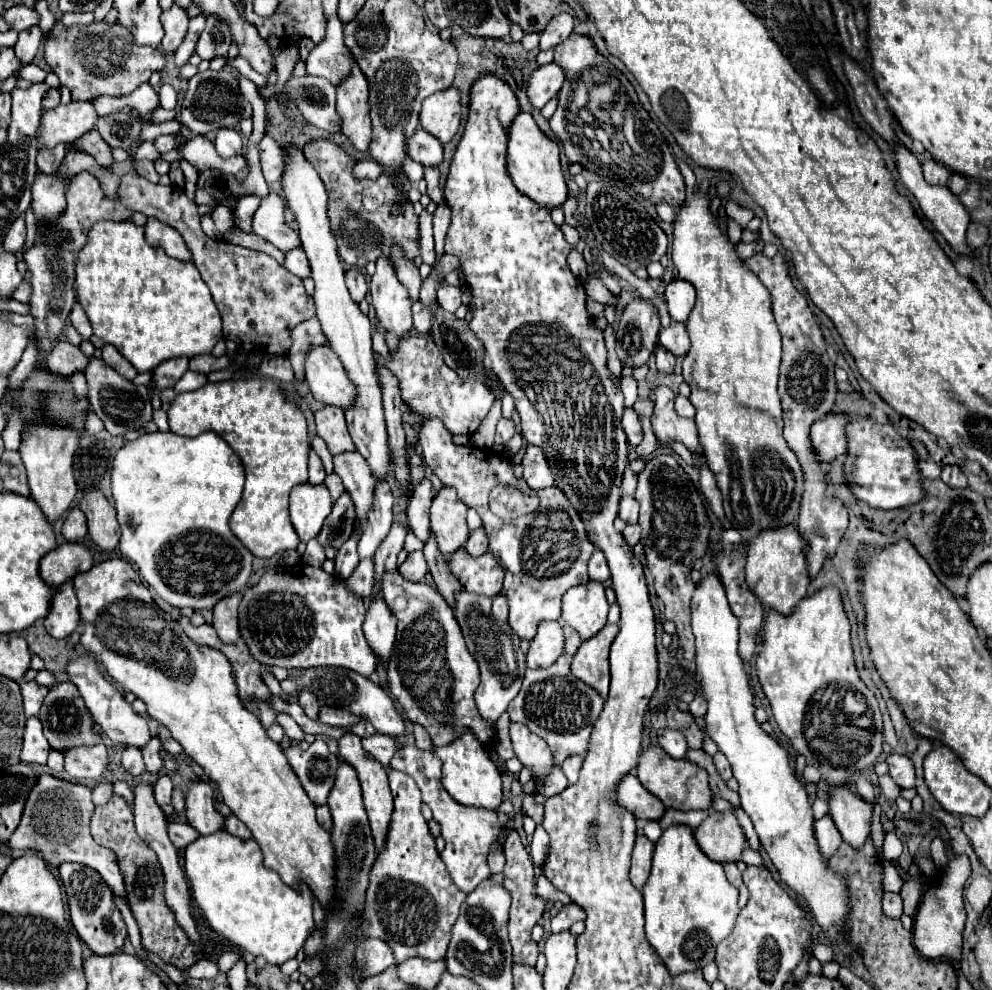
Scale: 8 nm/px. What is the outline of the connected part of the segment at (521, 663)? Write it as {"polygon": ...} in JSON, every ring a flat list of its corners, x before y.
{"polygon":[[460,591,456,595,454,613,456,613,456,619,462,627,464,637,466,637,466,645,468,645,470,653,474,655,474,659,480,665,480,685,474,693,478,713,484,719,486,725,494,727,498,717,506,711,508,703,520,691,524,671,526,671,526,657,520,651,520,639,512,633,512,629,508,629,508,623,492,621,490,605,492,605,492,599,476,597,474,593]]}

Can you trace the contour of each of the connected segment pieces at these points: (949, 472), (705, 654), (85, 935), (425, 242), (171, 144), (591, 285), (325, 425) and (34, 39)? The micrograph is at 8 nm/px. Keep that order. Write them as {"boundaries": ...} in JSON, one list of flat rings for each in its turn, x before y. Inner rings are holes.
{"boundaries":[[[944,465,940,479,944,483,952,485,952,487,964,487,964,485,968,485,966,483,966,475,964,475,964,471,958,465]],[[710,573,702,577,696,583,696,591,690,603,692,609,692,633,696,637,696,675,700,679,700,693,708,699,708,711,706,711,706,731,712,737,712,741,718,745,718,749,726,755,726,759,732,765,734,777,740,783,738,795,740,795,740,805,748,813,748,817,754,823,754,829,766,847,772,863,780,871,782,881,792,887,796,893,804,897,804,905,808,913,812,913,814,921,822,925,822,929,828,933,832,941,844,941,844,923,848,917,848,891,844,885,844,879,830,873,826,869,826,861,820,857,816,839,814,839,814,819,812,819,812,809,808,803,808,795,804,789,804,783,796,777,788,753,782,745,778,745,770,735,766,735,760,727,760,723,754,719,754,697,752,689,748,683,748,675,744,671,742,659,738,655,738,627,740,621,730,609,730,603,726,599,726,589,720,581,718,573]],[[62,863,58,867,58,873,60,873,60,879,62,879,66,895,68,895,70,919,72,919,72,925,74,925,78,937,96,955,118,953,122,949,128,933,126,933,124,919,122,919,118,907,114,905,112,889,108,889,108,885,104,885,104,879,100,877,100,873,96,873,94,869,88,869,80,863]],[[422,213,422,217,420,217,420,257,422,259,436,259,430,213]],[[162,135,162,137,154,139,154,147,158,149,158,153,166,153,166,151,172,151,176,147,176,141,170,135]],[[588,277,586,281,584,281,584,289,586,289,586,295,590,297,590,299,594,299,594,301,598,301,598,303,616,303,616,299,612,299,612,295,610,295,610,291,604,287,604,283,600,281,600,279,596,279,596,277]],[[324,405,314,415,316,415,318,435,326,441,332,455,342,453,342,451,354,451,354,441,344,421,344,409]],[[34,25,34,27,30,27,28,31,22,31,22,33,20,33,20,37,18,37,16,45,14,45,14,51,16,51,16,57,20,57,20,61,22,61,24,65,34,59,36,51,38,51,38,47,40,47,40,43,42,43,42,37,44,37,44,35,42,35,42,31,40,31,38,25]]]}

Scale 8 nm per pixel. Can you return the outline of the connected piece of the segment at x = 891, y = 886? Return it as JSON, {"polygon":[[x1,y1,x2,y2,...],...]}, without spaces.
{"polygon":[[884,861,882,863,882,885,884,885,884,891,894,891,898,893,900,887,902,887,902,877,898,875,896,867,890,863,890,861]]}

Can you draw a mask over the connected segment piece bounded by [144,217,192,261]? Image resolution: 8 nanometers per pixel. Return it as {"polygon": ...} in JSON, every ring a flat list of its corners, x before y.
{"polygon":[[148,219,146,225,144,225,144,237,146,241,152,245,152,247,160,247,164,249,170,257,176,257,176,259,192,259,186,245,184,245,184,239,180,237,180,233,176,229,172,229,170,225,158,221,158,219]]}

